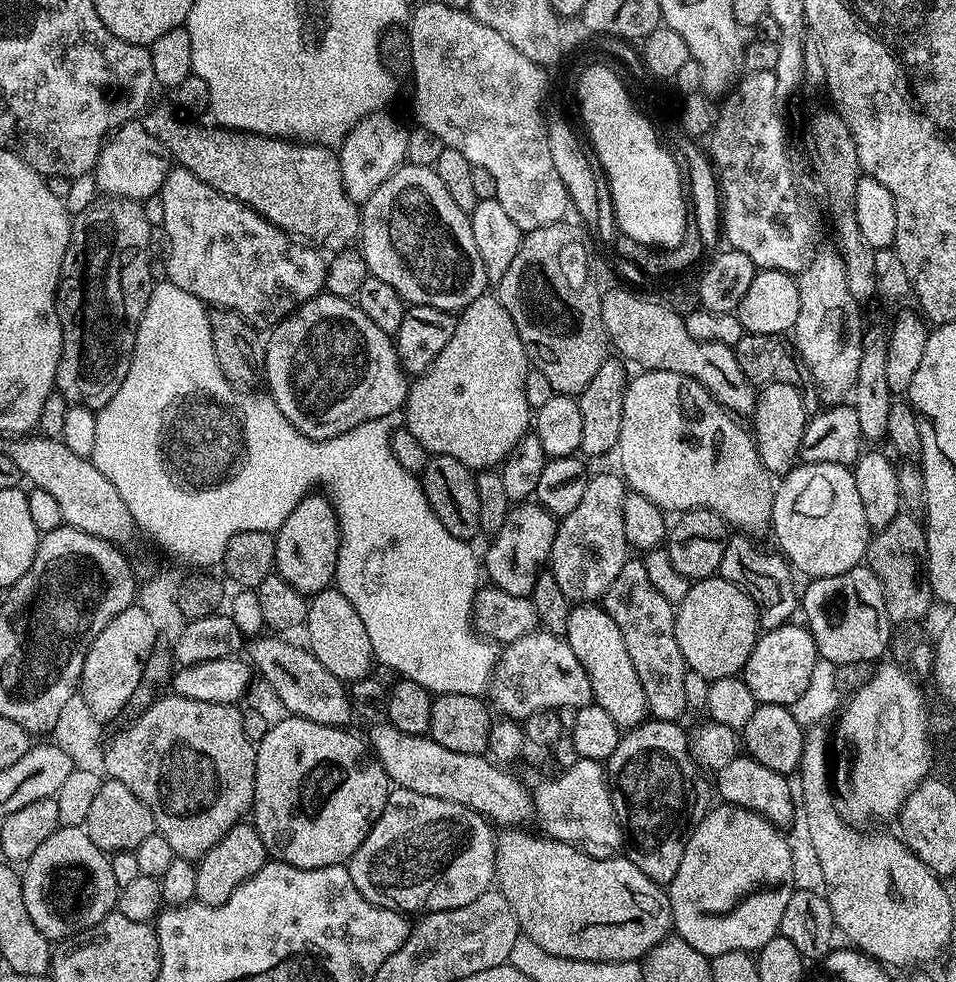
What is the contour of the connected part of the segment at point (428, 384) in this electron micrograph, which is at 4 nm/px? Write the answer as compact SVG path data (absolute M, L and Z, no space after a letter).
M485 294L479 296L474 302L470 302L470 306L466 306L456 316L454 334L450 338L450 342L446 342L446 346L442 346L442 354L438 354L438 358L434 358L431 366L424 372L419 373L409 383L408 396L404 399L402 409L402 417L404 416L404 420L402 420L403 427L407 428L410 434L414 434L414 438L418 438L418 442L422 442L422 446L426 446L426 450L433 457L448 455L450 458L456 458L458 462L462 462L463 466L471 470L495 469L503 464L504 459L510 454L510 450L514 450L517 442L529 431L530 409L526 402L526 374L529 367L528 351L522 346L522 338L514 326L514 318L510 318L510 314L506 314L502 302L495 295Z

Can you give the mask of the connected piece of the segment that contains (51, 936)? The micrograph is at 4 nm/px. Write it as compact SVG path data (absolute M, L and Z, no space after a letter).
M59 827L34 854L30 854L28 860L23 861L22 875L22 898L26 902L26 910L30 914L30 922L50 942L67 940L93 928L102 918L110 915L116 906L118 889L114 882L114 870L109 853L103 852L94 842L90 842L87 831L83 827L66 828Z

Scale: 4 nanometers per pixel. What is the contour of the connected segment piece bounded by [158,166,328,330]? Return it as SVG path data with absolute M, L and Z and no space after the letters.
M173 167L160 187L159 200L164 232L172 247L172 253L168 256L167 279L191 296L203 300L205 305L228 308L248 323L255 324L257 329L268 330L295 312L301 304L325 291L328 266L325 257L320 257L312 249L315 247L294 242L287 232L274 226L264 216L259 216L253 208L206 186L206 182L190 174L190 170Z

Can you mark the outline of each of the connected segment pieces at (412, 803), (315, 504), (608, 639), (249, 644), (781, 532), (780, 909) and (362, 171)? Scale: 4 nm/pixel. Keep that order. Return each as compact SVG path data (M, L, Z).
M393 787L388 794L388 801L384 807L384 812L378 818L378 822L370 830L370 834L358 846L358 850L353 854L352 859L347 861L348 873L352 875L352 881L356 889L368 899L371 904L377 904L379 908L389 908L395 912L413 914L420 911L420 914L430 912L441 912L442 910L454 910L458 906L466 906L474 902L483 892L489 891L493 887L496 878L496 836L493 825L481 813L475 812L473 808L467 808L454 802L446 802L442 798L430 798L426 794L414 794L414 790L409 788Z
M309 494L294 506L294 510L282 522L282 526L277 528L274 535L276 537L276 567L275 575L280 576L294 590L298 590L305 598L311 598L320 591L326 591L333 587L336 579L336 563L338 562L338 550L340 549L340 527L336 521L336 512L332 509L327 497Z
M584 602L571 609L566 639L570 650L574 650L574 658L582 662L590 678L593 701L602 706L602 710L606 710L610 718L614 718L621 730L643 724L648 716L646 694L642 690L642 682L638 682L634 662L630 662L630 654L626 650L622 630L618 630L618 622L614 622L614 618L606 614L603 606Z
M261 634L247 639L244 654L251 667L270 684L273 692L291 715L305 717L320 725L343 727L352 710L352 700L345 683L322 665L311 649L288 641L280 634Z
M832 460L817 464L797 463L786 475L779 477L772 494L770 532L776 535L775 547L797 573L805 572L808 578L842 574L857 567L868 554L870 529L862 511L862 497L858 494L858 486L854 486L852 468L844 464L847 463Z
M720 802L717 805L705 812L702 822L692 832L678 874L674 874L666 886L672 927L675 935L690 942L698 954L709 958L727 952L756 954L766 942L770 942L770 938L778 935L786 902L792 897L792 848L784 841L785 833L765 816L736 804Z
M388 110L372 112L366 118L362 118L346 134L346 138L338 146L338 159L340 162L340 174L344 193L351 200L363 202L394 174L396 169L405 163L406 138L408 128L400 125Z

